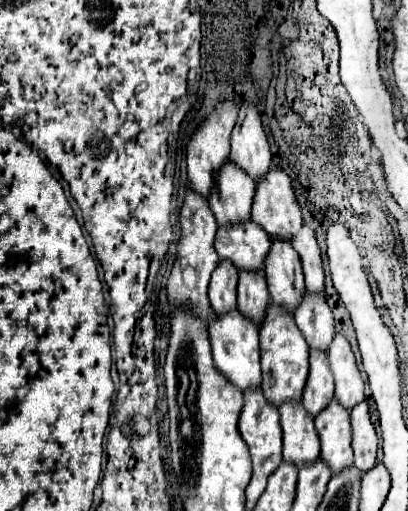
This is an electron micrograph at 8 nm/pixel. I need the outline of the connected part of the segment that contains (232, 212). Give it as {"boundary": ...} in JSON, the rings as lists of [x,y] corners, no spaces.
{"boundary":[[[226,159],[216,175],[216,185],[210,191],[210,207],[218,225],[242,223],[250,219],[250,203],[254,197],[254,181],[234,161]]]}

